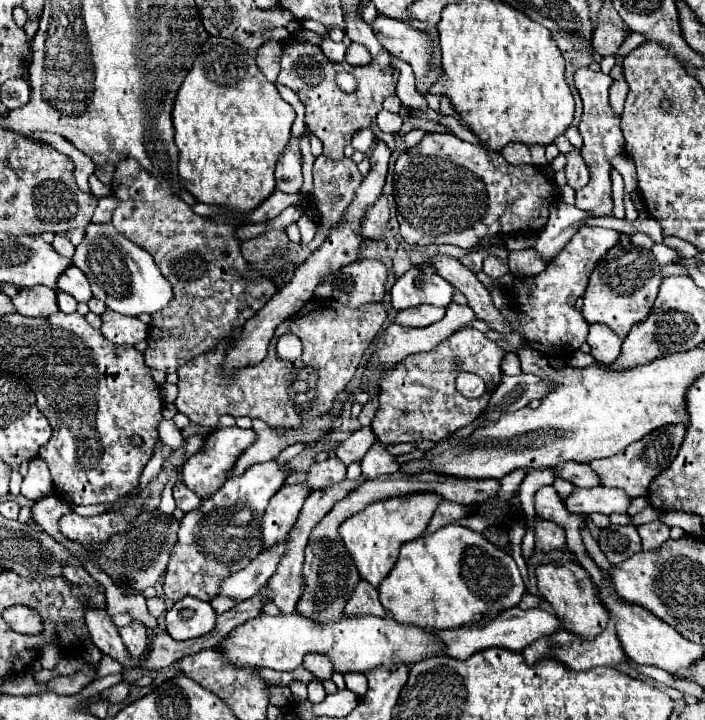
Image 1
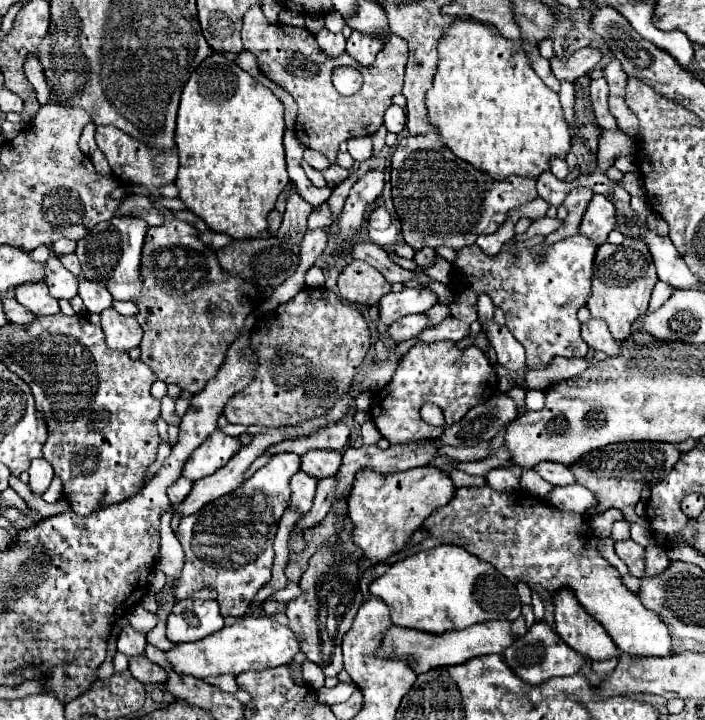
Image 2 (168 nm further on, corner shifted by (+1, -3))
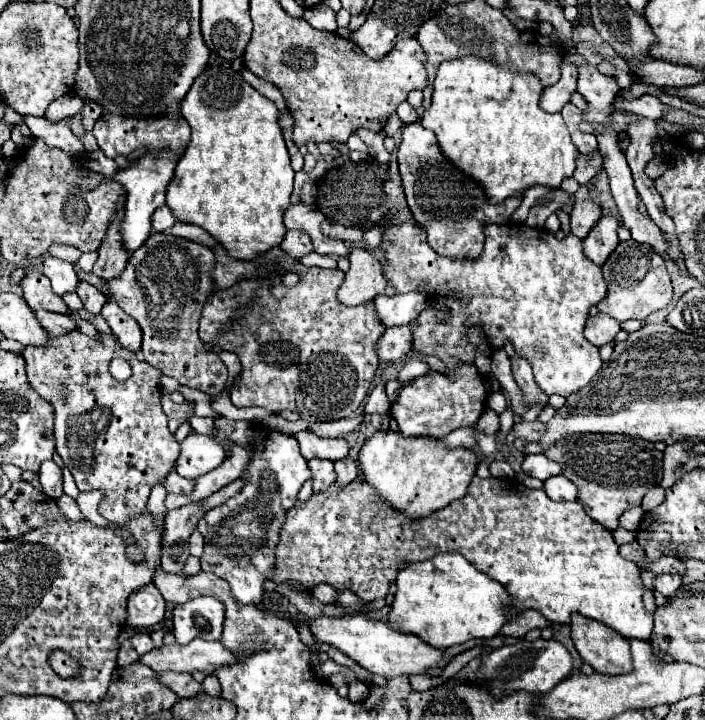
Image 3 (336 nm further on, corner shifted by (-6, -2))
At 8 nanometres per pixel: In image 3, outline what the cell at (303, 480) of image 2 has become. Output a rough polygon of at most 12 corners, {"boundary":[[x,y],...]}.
{"boundary":[[309,459],[313,491],[325,491],[335,481],[333,461]]}

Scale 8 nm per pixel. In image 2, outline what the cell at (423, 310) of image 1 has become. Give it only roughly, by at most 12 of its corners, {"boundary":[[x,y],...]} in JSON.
{"boundary":[[412,314],[388,326],[394,342],[418,338],[430,324],[426,314]]}

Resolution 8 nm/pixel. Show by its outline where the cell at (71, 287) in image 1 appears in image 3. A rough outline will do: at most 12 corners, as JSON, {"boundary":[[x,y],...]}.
{"boundary":[[43,259],[43,273],[57,295],[77,289],[73,265]]}

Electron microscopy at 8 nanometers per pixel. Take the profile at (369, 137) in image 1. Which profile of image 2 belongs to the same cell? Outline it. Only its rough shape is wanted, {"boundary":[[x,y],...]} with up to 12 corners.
{"boundary":[[370,136],[352,138],[348,152],[356,162],[372,156]]}

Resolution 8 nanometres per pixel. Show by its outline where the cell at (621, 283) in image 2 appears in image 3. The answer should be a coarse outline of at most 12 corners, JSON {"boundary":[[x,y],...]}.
{"boundary":[[619,243],[603,265],[597,309],[643,321],[671,303],[653,247]]}

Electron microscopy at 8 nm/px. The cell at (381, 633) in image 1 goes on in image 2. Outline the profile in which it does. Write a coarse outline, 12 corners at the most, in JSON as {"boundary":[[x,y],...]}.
{"boundary":[[272,616],[232,626],[166,652],[194,678],[290,664],[296,634]]}

